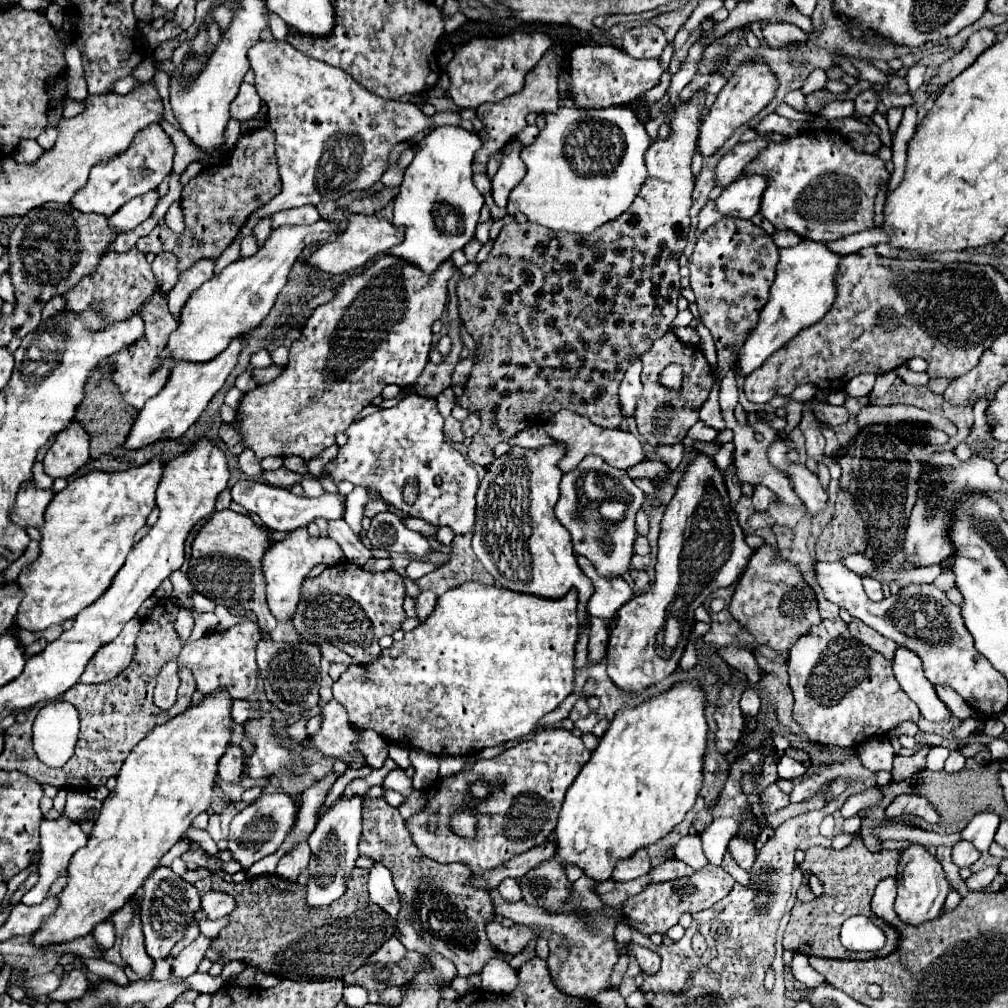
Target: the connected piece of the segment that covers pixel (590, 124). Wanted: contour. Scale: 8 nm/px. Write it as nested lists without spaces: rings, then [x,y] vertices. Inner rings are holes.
[[[559,106],[559,112],[545,112],[545,128],[531,146],[525,146],[521,158],[527,166],[527,176],[513,188],[507,212],[523,212],[529,222],[537,222],[551,230],[591,234],[595,228],[619,218],[637,196],[647,176],[645,152],[651,144],[645,126],[623,106],[607,110],[581,110]]]

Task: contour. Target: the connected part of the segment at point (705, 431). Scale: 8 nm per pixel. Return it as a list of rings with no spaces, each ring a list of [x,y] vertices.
[[[697,422],[697,424],[689,430],[687,438],[683,440],[683,452],[687,454],[689,450],[693,450],[693,446],[695,446],[697,442],[713,442],[715,436],[717,436],[717,430],[705,426],[703,422]]]

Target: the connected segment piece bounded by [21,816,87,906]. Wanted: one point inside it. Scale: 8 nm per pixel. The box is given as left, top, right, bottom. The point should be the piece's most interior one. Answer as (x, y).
(60, 839)

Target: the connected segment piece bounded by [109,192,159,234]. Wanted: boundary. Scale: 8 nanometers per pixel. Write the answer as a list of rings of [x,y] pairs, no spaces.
[[[149,192],[149,194],[137,196],[135,200],[129,200],[119,212],[115,212],[109,218],[109,228],[117,234],[131,232],[137,224],[141,224],[143,220],[147,220],[151,216],[157,200],[159,200],[157,192]]]

